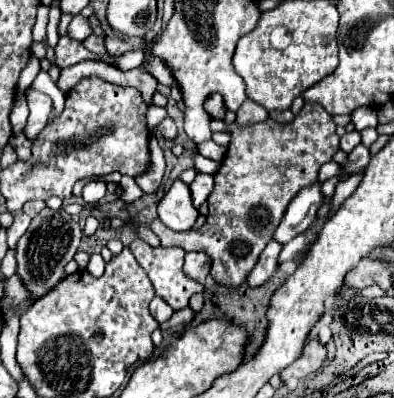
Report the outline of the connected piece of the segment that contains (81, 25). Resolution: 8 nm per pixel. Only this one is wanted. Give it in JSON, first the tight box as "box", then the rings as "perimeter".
{"box":[68,16,92,42],"perimeter":[[[74,16],[72,22],[70,22],[70,26],[68,26],[68,36],[74,38],[74,40],[78,40],[78,42],[82,42],[90,34],[92,34],[92,30],[88,26],[88,20],[82,18],[82,16]]]}

